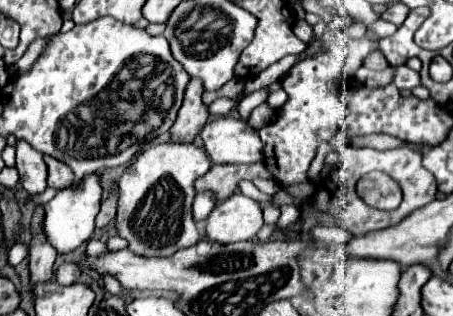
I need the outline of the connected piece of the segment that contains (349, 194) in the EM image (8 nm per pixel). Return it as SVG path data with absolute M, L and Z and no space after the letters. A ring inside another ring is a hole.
M347 147L341 153L341 161L339 161L337 169L333 171L333 175L327 181L323 181L321 187L317 189L317 193L313 195L313 199L311 199L313 209L333 215L337 225L347 229L353 237L363 237L371 231L379 231L379 229L397 225L399 221L403 221L403 217L407 217L407 213L413 213L415 209L421 209L421 205L427 205L435 199L435 193L437 193L435 177L431 177L431 173L427 173L427 169L423 169L421 161L423 161L423 153L413 151L409 147L397 147L397 149L389 149L389 151L377 151L377 149L369 149L369 147ZM369 171L383 171L393 181L399 183L399 187L403 191L403 201L397 211L373 209L357 197L355 183Z

